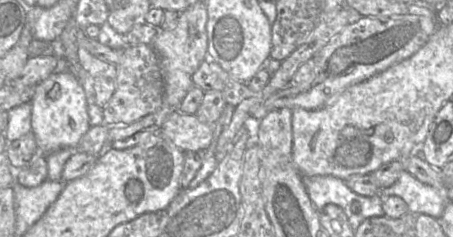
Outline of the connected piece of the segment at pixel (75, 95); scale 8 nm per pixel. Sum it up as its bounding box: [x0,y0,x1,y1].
[31,69,90,154]

